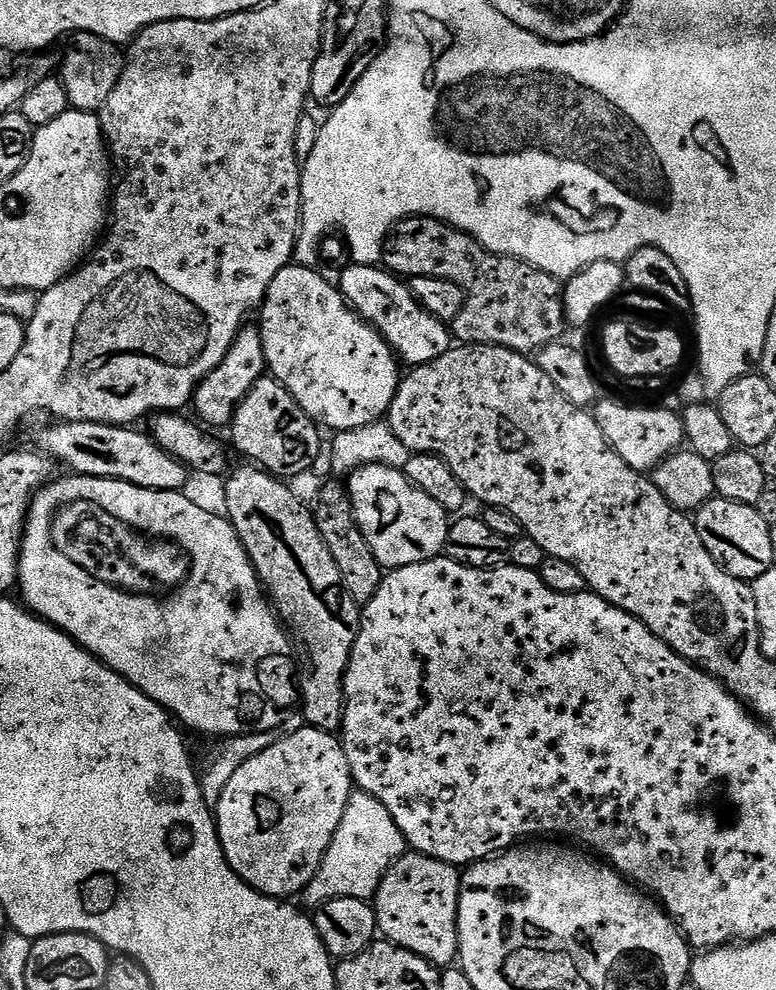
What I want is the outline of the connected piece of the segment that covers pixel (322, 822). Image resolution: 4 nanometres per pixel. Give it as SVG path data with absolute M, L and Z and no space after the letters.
M307 726L302 730L298 730L296 734L290 734L289 737L282 738L281 741L276 742L268 749L262 750L260 754L256 754L248 761L243 762L242 766L238 766L238 770L234 772L234 776L230 778L230 782L227 783L225 790L222 791L221 800L214 807L216 829L220 835L220 845L224 851L225 858L228 860L228 864L249 886L267 896L292 898L295 892L296 895L303 893L304 887L312 881L314 874L320 869L322 858L338 830L338 822L342 822L342 814L346 810L348 800L351 798L353 791L354 781L350 770L350 762L344 753L343 743L333 733Z

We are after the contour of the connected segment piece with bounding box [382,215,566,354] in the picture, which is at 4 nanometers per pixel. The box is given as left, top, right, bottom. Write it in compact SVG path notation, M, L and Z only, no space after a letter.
M418 215L397 223L384 241L382 264L387 271L401 278L446 278L464 288L464 309L450 324L450 331L460 344L498 344L515 352L535 354L565 335L562 306L566 302L566 292L557 277L514 256L499 256L497 252L488 251L472 236L444 220Z

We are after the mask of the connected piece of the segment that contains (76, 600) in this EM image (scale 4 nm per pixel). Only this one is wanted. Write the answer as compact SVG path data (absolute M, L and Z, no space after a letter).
M67 475L68 476L62 477L61 480L56 478L45 484L44 487L33 496L32 504L28 508L28 520L24 524L24 539L20 541L20 574L18 577L18 592L24 595L24 597L22 597L23 603L27 605L33 613L36 613L41 620L47 620L48 623L54 625L55 628L71 636L81 648L91 652L101 664L107 664L108 667L113 668L119 676L125 676L133 686L141 688L154 703L167 708L169 713L171 713L185 729L194 728L196 731L206 732L210 736L229 738L244 736L251 732L272 730L283 723L285 717L287 717L298 704L298 672L296 676L296 664L292 661L294 644L290 639L289 633L286 631L285 625L278 619L277 613L274 611L273 605L270 603L265 589L262 587L262 581L256 574L256 568L252 565L252 559L249 558L248 551L244 548L244 544L240 540L239 534L236 533L236 528L233 526L231 520L225 518L221 513L220 517L216 512L207 512L202 505L195 504L190 497L184 496L185 493L183 491L159 492L157 488L139 488L125 480L109 480L106 476Z

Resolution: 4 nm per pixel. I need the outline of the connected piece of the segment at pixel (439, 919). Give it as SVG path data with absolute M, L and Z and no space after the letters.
M405 851L388 867L380 889L374 893L379 935L432 964L451 965L460 950L460 931L456 929L456 923L461 875L461 869L455 864L423 856L420 852Z

